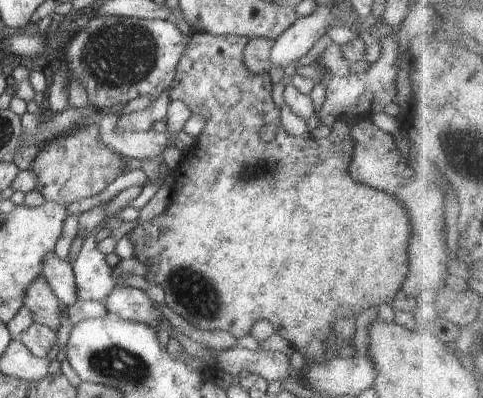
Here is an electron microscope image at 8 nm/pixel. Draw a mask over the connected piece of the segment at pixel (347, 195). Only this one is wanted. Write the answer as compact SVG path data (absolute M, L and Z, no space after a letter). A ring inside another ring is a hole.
M195 32L190 35L189 47L185 55L175 69L175 79L165 89L169 93L169 99L181 100L189 107L191 115L205 119L205 129L196 137L193 148L184 153L176 170L175 187L173 187L172 202L161 215L154 217L152 221L143 221L127 235L135 249L135 259L145 263L149 267L149 273L143 277L149 283L159 285L165 292L166 305L170 306L195 327L203 331L227 331L233 337L239 338L250 335L251 327L261 319L268 319L274 326L274 331L289 341L291 348L303 353L307 357L306 365L317 365L331 358L348 358L355 354L354 341L339 339L332 332L335 317L343 313L341 317L357 318L362 311L369 307L379 307L383 303L397 304L401 298L401 289L404 278L409 271L409 239L411 239L411 217L407 209L401 205L401 201L395 201L395 197L389 197L389 193L377 191L373 187L363 185L355 181L349 175L349 163L353 157L355 141L349 135L349 129L345 123L337 123L331 133L324 138L313 138L311 135L292 136L283 130L280 120L280 109L272 100L272 84L268 71L259 75L253 75L249 67L243 61L243 50L249 39L241 35L211 35L207 32ZM261 127L273 127L275 139L265 143L261 141Z

